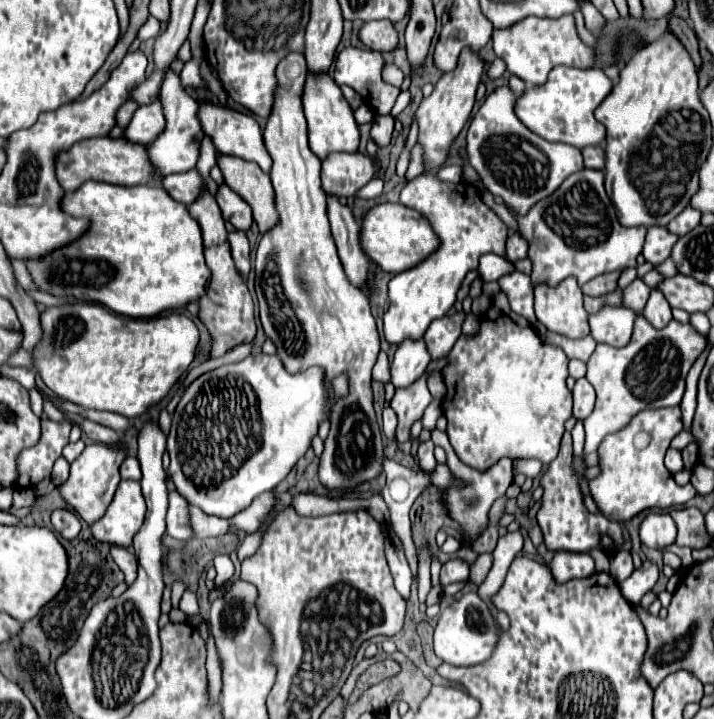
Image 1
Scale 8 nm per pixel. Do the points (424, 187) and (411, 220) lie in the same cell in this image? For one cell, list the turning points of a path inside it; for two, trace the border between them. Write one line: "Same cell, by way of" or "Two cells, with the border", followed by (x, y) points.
Two cells, with the border (428, 256), (433, 254), (434, 250), (437, 250), (440, 245), (438, 235), (431, 229), (430, 223), (422, 214), (397, 201)

